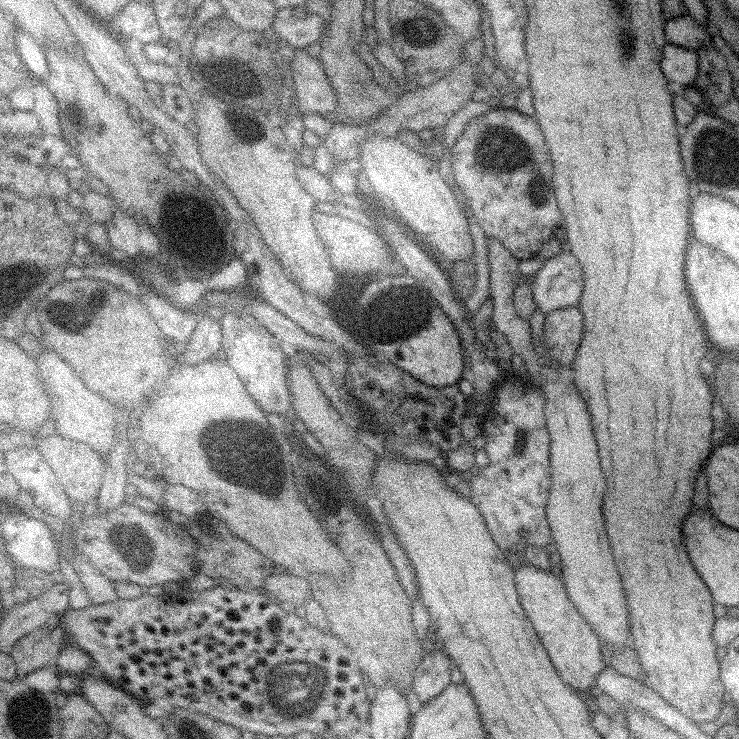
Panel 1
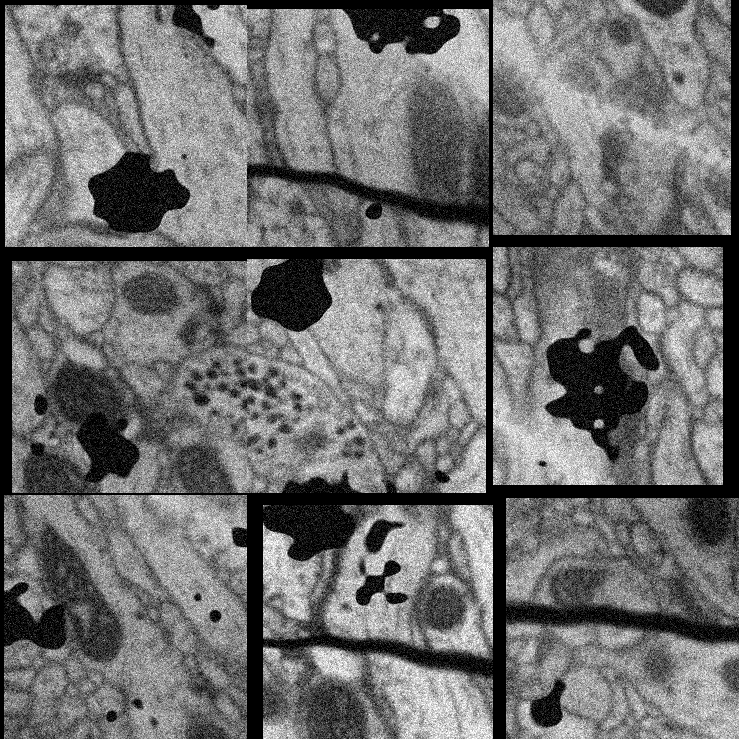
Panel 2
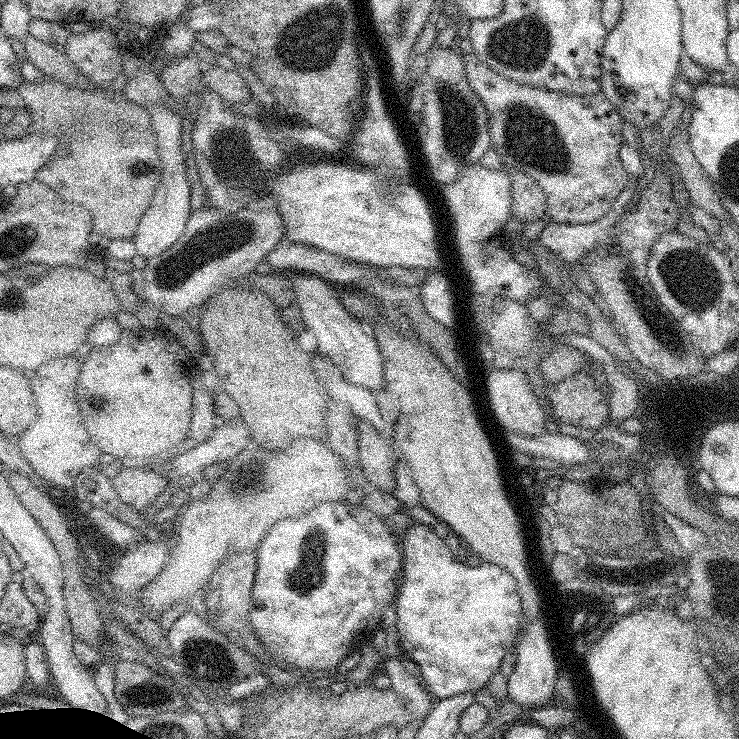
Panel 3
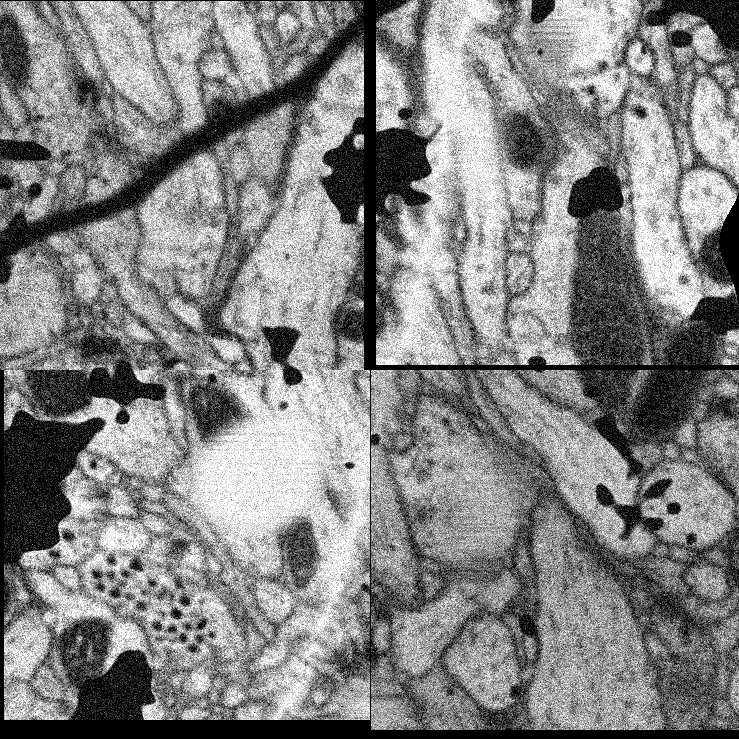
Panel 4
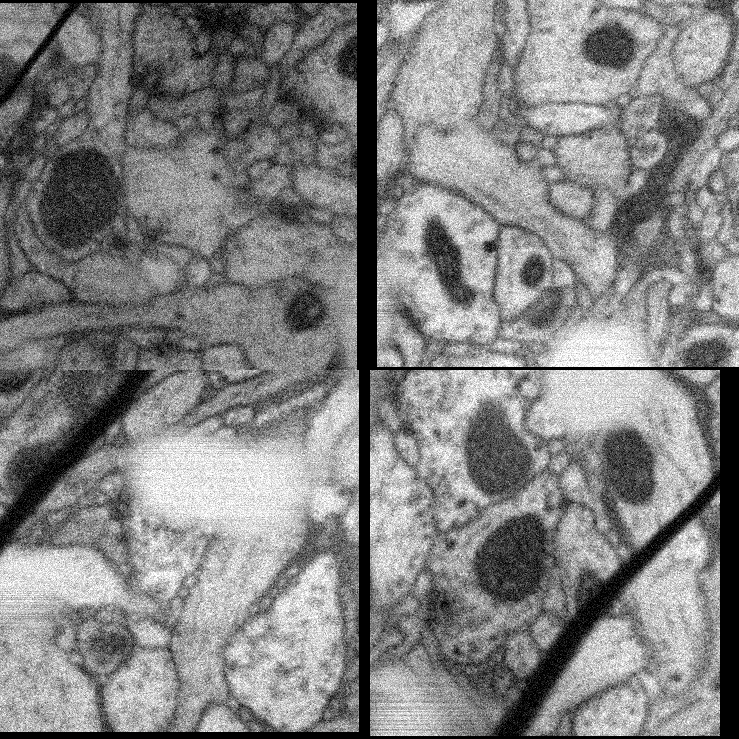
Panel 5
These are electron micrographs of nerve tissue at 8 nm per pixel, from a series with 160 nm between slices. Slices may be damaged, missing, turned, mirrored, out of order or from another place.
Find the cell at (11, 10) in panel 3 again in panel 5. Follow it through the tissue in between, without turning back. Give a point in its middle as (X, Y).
(276, 38)

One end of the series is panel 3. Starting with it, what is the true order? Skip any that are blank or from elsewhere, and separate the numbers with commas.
3, 5, 4, 2, 1

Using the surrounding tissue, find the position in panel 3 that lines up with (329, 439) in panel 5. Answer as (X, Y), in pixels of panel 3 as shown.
(381, 407)

